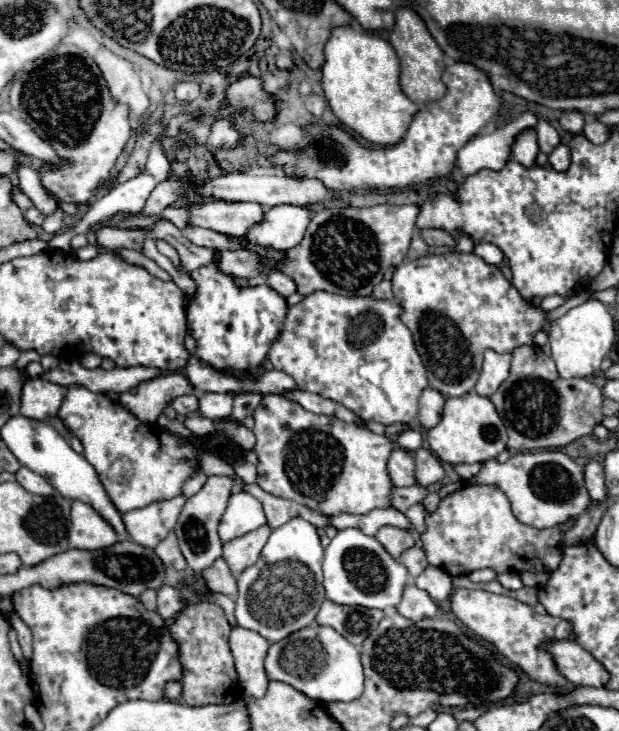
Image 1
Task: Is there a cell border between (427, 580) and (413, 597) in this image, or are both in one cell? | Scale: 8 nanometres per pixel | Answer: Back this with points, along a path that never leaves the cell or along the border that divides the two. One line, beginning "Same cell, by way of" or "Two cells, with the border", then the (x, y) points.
Two cells, with the border (412, 580), (417, 588), (425, 590), (431, 598), (434, 598), (442, 605)

